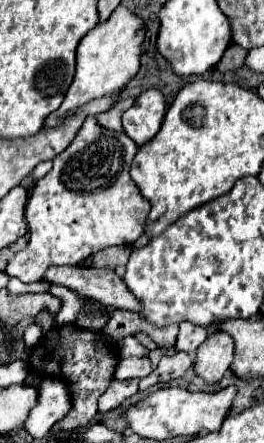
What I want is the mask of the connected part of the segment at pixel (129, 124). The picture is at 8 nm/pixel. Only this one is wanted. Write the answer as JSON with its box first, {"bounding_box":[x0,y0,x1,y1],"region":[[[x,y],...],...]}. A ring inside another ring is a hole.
{"bounding_box":[123,89,167,147],"region":[[[147,89],[135,99],[133,107],[123,113],[123,129],[137,143],[137,147],[143,147],[161,129],[165,111],[167,105],[161,91]]]}

